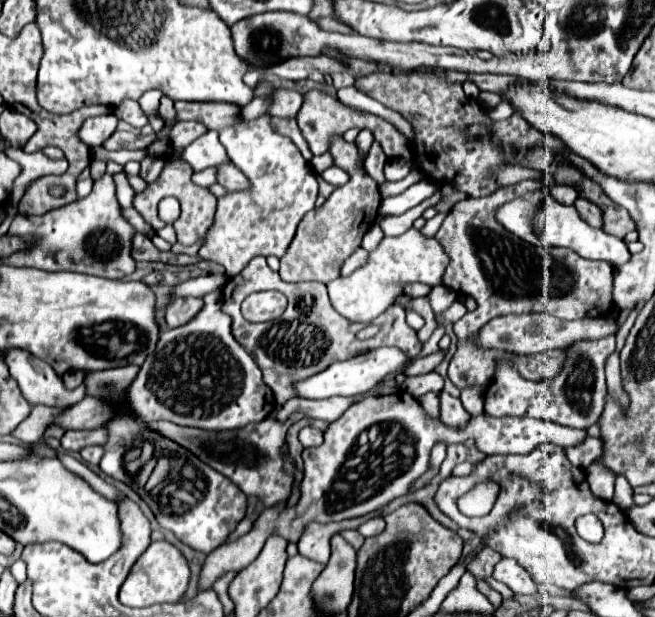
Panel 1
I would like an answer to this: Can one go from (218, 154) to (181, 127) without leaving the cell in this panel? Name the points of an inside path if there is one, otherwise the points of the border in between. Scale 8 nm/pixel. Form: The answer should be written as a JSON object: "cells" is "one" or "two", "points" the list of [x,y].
{"cells":"two","points":[[174,156],[179,155],[179,153],[189,143],[192,143],[196,138],[199,138],[202,134],[205,134],[205,131],[209,130]]}

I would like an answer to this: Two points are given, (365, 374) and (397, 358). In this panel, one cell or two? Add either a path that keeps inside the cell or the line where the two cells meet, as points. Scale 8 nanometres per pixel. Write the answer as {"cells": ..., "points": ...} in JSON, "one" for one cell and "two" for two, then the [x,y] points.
{"cells":"one","points":[[381,367]]}

